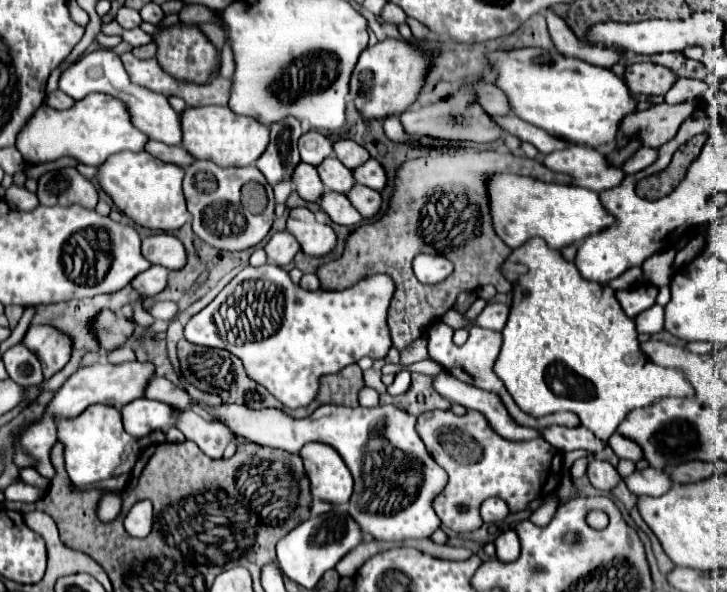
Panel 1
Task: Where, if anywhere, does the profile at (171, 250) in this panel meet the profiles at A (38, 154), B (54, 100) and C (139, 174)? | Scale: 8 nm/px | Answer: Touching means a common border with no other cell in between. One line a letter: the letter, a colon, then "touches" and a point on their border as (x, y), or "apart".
A: apart
B: apart
C: touches (161, 231)

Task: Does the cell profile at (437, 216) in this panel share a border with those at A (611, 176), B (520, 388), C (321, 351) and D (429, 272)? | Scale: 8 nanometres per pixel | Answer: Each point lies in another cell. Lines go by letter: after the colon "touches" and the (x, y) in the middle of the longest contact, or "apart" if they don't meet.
A: touches (557, 171)
B: touches (506, 275)
C: touches (389, 301)
D: touches (432, 253)

